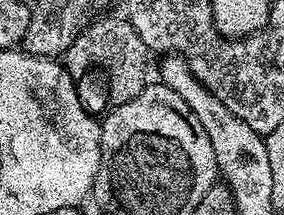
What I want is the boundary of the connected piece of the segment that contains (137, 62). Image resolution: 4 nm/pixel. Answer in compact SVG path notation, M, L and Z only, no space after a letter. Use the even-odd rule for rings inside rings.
M95 20L75 35L74 42L63 53L61 63L72 78L80 78L90 68L103 68L107 75L107 96L112 105L117 105L137 98L137 94L147 87L147 56L149 50L145 42L141 42L137 30L133 30L130 20Z

